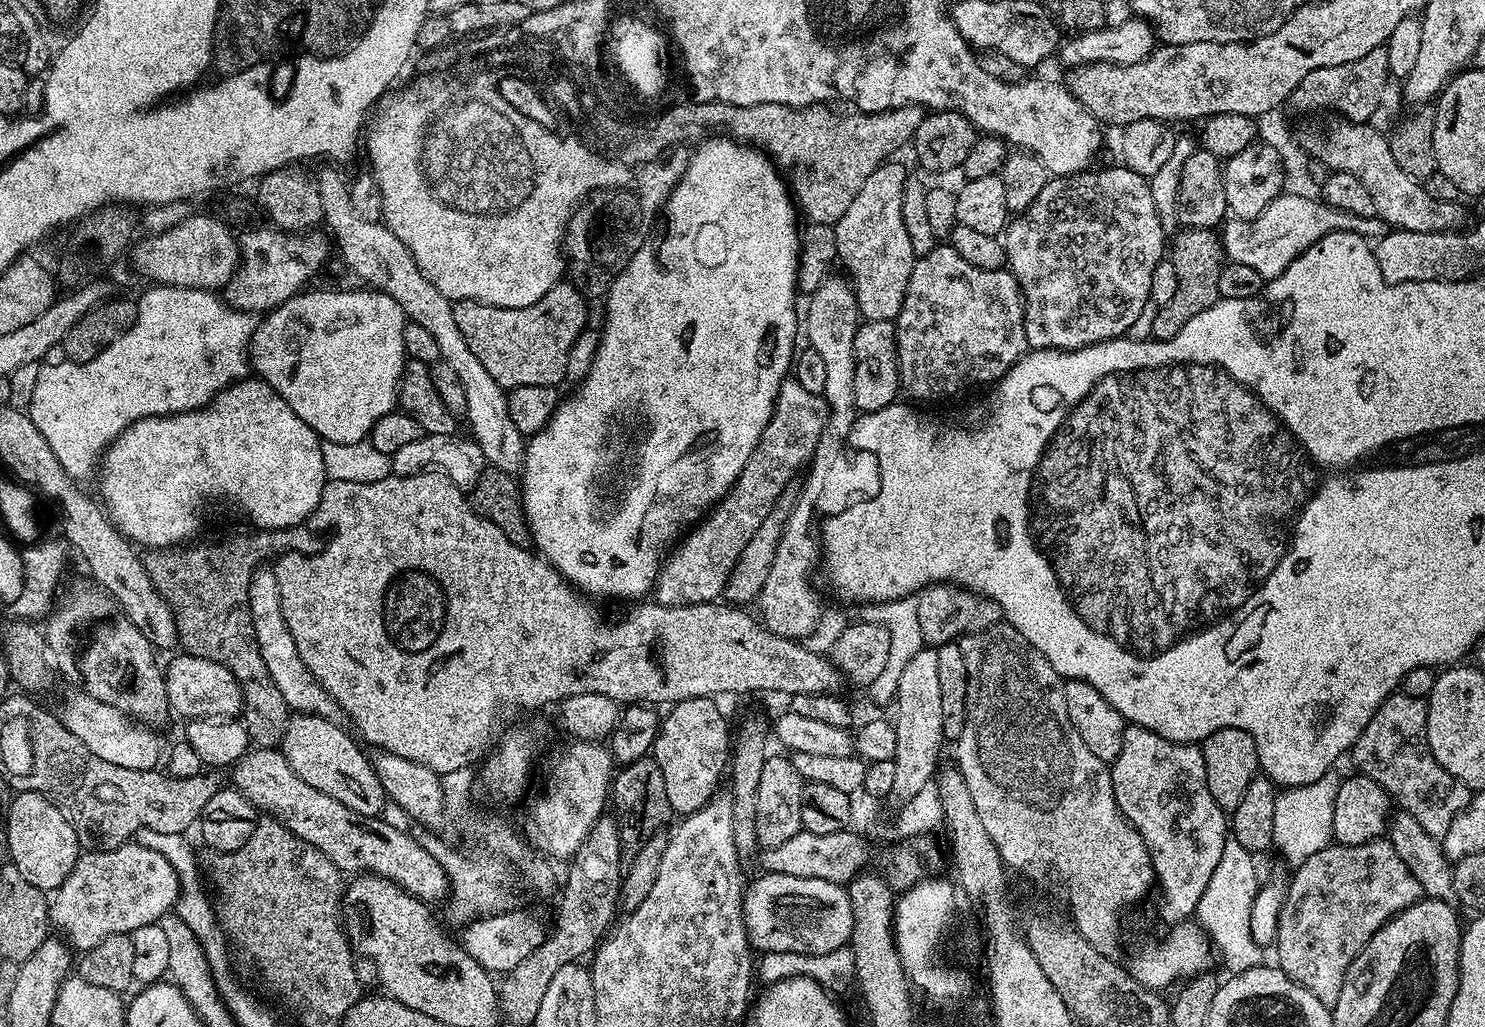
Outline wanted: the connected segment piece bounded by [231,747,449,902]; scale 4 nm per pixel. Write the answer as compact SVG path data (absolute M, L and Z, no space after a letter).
M253 747L234 766L233 772L236 773L231 783L237 792L242 793L261 813L298 834L302 842L310 842L310 846L322 850L322 854L329 856L341 872L384 876L425 902L440 900L443 896L444 900L449 895L449 881L442 866L419 845L413 833L387 824L384 818L358 814L342 806L338 798L314 790L310 782L302 782L302 778L290 770L290 762L286 762L279 748Z

